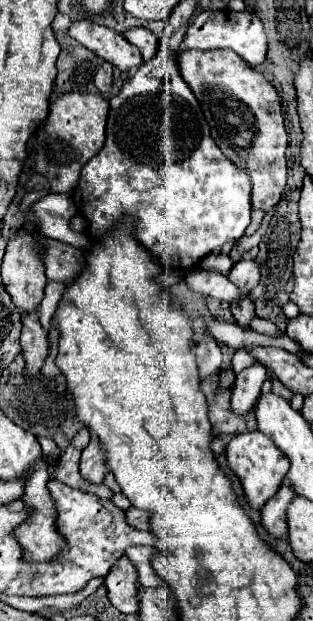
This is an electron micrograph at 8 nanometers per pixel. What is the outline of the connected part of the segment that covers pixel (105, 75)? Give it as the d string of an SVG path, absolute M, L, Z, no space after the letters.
M110 64L100 66L100 68L96 70L96 76L94 76L94 84L96 84L96 88L98 88L100 92L106 94L106 92L110 92L112 82L114 82L114 78L112 78L112 66L110 66Z

